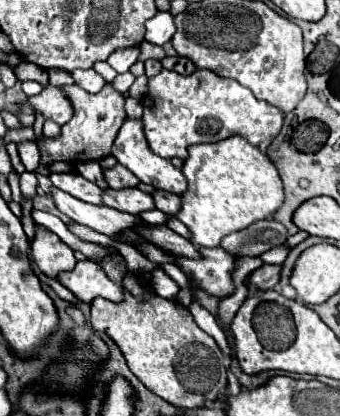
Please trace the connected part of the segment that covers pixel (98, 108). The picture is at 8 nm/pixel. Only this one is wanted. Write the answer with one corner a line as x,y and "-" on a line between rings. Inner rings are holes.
110,83
104,85
104,89
96,95
90,95
78,85
68,85
62,87
62,91
70,97
74,105
74,117
62,125
62,131
58,137
42,137
36,139
38,151
40,151
40,165
36,173
40,175
50,175
50,165
56,161
72,161
72,163
82,163
82,161
100,161
108,155
112,155
112,143
126,119
124,113
124,97
118,93

